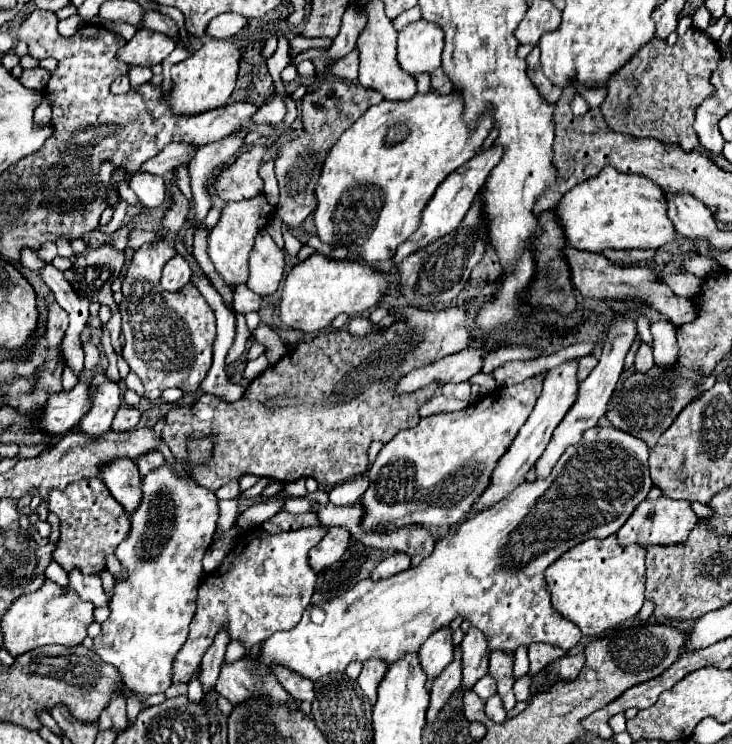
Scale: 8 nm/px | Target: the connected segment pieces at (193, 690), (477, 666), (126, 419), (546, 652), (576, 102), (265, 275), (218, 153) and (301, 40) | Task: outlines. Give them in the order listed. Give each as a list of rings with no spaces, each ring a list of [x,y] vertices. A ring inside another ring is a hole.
[[[197,668],[197,672],[193,674],[193,678],[189,680],[189,700],[193,700],[193,702],[201,702],[203,698],[205,698],[205,694],[203,694],[203,686],[199,686],[199,668]]]
[[[469,628],[461,642],[463,648],[463,686],[461,690],[473,688],[479,678],[489,672],[489,654],[487,654],[487,638],[483,638],[481,630]]]
[[[121,406],[115,414],[115,420],[111,424],[111,430],[119,430],[119,432],[127,432],[127,430],[133,430],[137,426],[141,418],[141,412],[137,408],[131,408],[131,406]]]
[[[547,644],[529,646],[529,662],[531,662],[529,676],[535,676],[535,674],[541,672],[547,664],[551,664],[553,660],[563,658],[563,656],[567,656],[567,652],[555,648],[555,646],[547,646]]]
[[[577,92],[570,102],[570,107],[575,116],[583,116],[590,109],[579,92]]]
[[[261,230],[255,238],[255,246],[249,258],[247,286],[259,296],[271,296],[277,292],[285,272],[285,252],[273,242],[267,230]]]
[[[239,130],[239,134],[229,134],[227,138],[221,138],[219,142],[211,142],[211,144],[197,148],[197,154],[189,164],[191,186],[193,186],[193,196],[195,196],[195,210],[197,210],[197,224],[207,216],[211,208],[211,198],[205,188],[207,174],[211,174],[217,166],[225,164],[231,156],[235,156],[239,148],[243,148],[245,136],[247,136],[247,130]]]
[[[299,35],[290,42],[289,56],[292,58],[302,51],[305,51],[311,48],[325,48],[325,46],[331,46],[331,39],[305,38]]]

